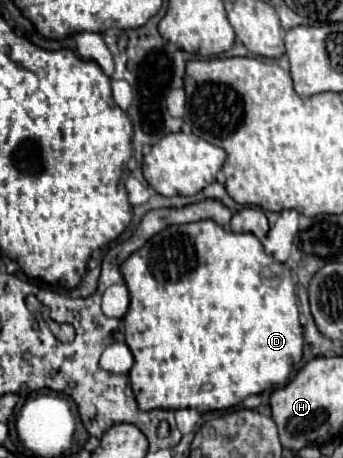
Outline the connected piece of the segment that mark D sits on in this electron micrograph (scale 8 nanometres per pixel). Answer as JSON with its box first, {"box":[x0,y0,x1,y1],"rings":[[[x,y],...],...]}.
{"box":[121,220,303,412],"rings":[[[199,220],[191,224],[175,224],[159,234],[155,234],[143,248],[133,252],[123,264],[121,274],[125,278],[125,284],[129,288],[129,310],[123,316],[125,326],[125,342],[133,352],[135,364],[129,372],[129,382],[135,394],[135,400],[141,410],[179,410],[179,408],[195,408],[199,412],[213,412],[213,410],[227,410],[243,402],[251,394],[261,394],[273,386],[281,386],[287,382],[293,364],[301,360],[303,352],[303,328],[299,324],[299,312],[297,312],[297,298],[295,298],[295,286],[291,280],[291,272],[285,264],[277,262],[273,256],[267,256],[263,250],[263,244],[251,236],[251,234],[235,234],[227,232],[213,220]]]}

